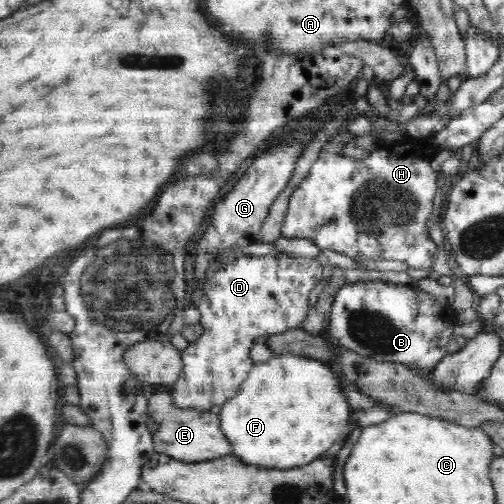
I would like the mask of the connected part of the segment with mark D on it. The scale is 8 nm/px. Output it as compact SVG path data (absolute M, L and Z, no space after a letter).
M241 255L233 259L232 264L224 265L215 272L206 282L203 297L196 306L201 314L199 323L203 333L180 351L182 375L171 386L171 397L176 402L176 408L180 406L180 409L194 408L197 412L210 411L214 406L224 405L237 394L254 364L250 357L254 340L258 336L285 333L287 330L302 327L309 312L310 292L322 280L322 268L323 265L316 259L306 257Z

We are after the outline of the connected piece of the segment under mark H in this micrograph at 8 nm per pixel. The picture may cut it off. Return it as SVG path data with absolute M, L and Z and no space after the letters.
M342 130L331 137L320 150L310 173L290 195L286 216L283 218L282 237L307 238L321 249L328 248L352 259L400 260L410 268L431 271L438 248L428 233L426 222L434 212L438 178L432 169L430 158L438 146L434 146L433 139L420 142L416 137L407 136L405 140L394 142L389 147L380 146L367 157L354 161L342 155L342 146L352 140L356 140L356 135Z

